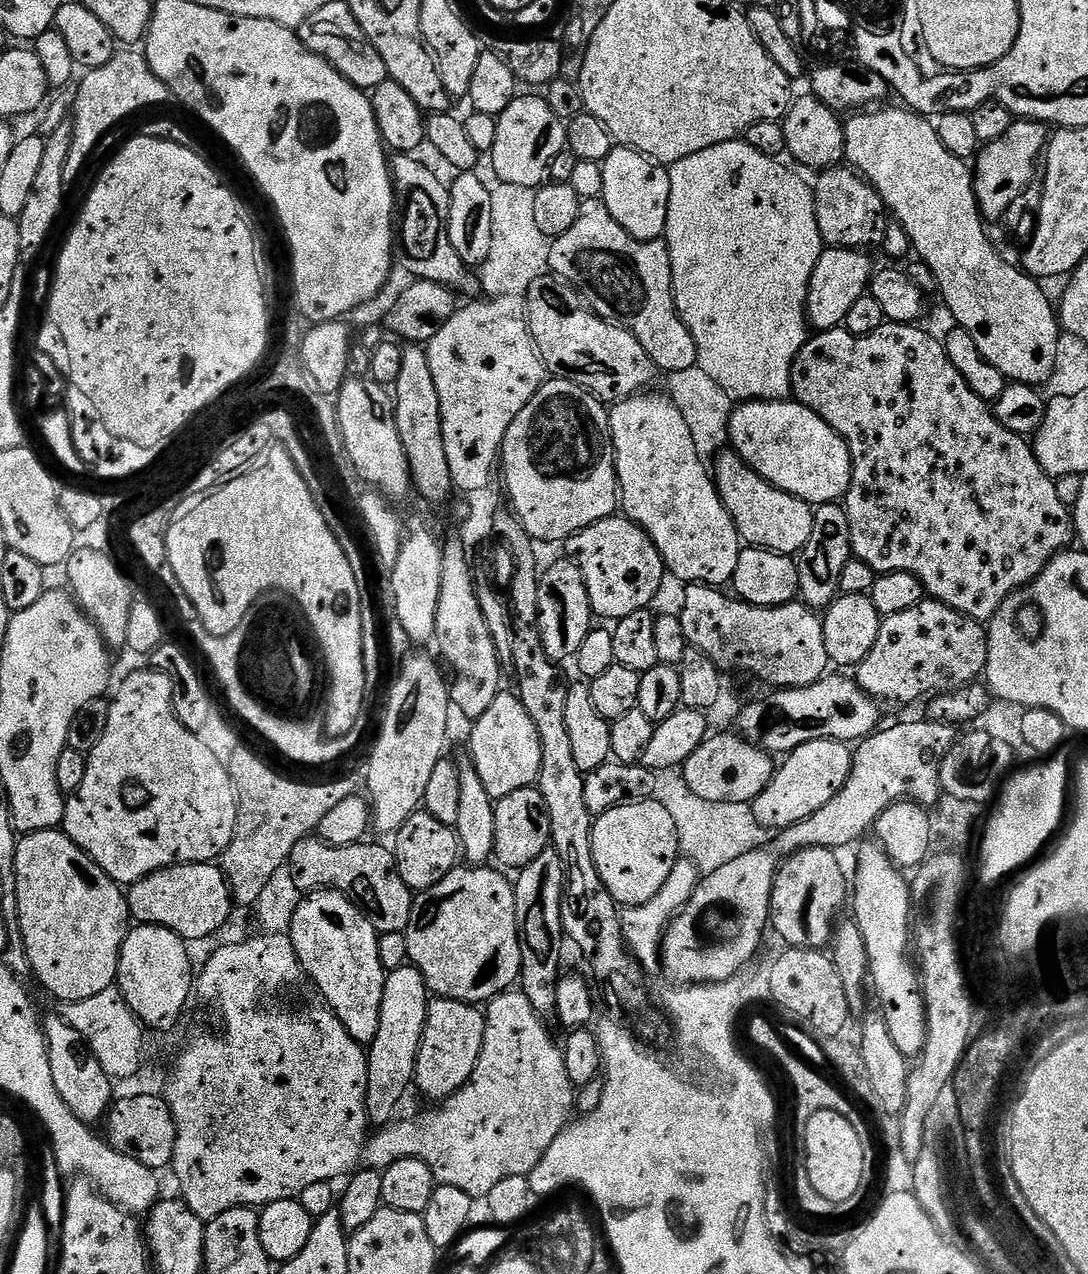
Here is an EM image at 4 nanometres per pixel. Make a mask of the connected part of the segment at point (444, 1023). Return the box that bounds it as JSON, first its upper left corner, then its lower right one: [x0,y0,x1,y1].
[415,996,485,1102]

